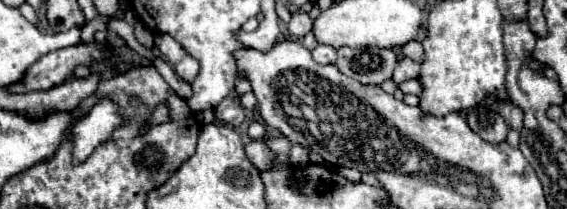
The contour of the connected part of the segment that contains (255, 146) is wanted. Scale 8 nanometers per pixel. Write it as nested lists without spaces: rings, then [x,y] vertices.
[[[250,141],[246,145],[246,155],[248,159],[260,169],[260,171],[266,171],[270,169],[274,163],[276,163],[276,155],[268,149],[268,145],[264,141]]]

